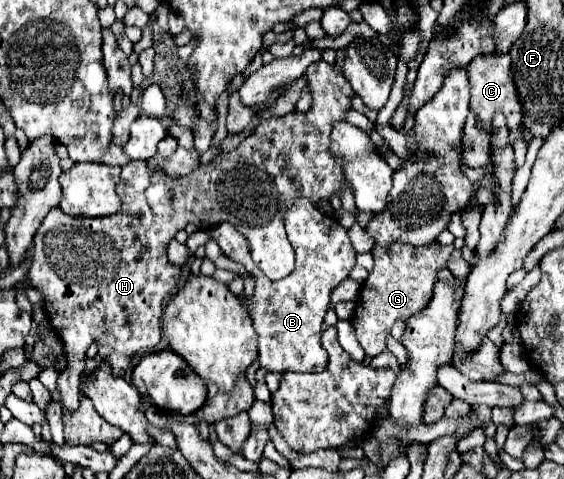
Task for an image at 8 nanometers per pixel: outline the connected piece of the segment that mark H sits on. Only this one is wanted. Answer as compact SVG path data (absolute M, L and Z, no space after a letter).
M321 60L307 68L307 80L309 90L313 90L313 106L309 112L301 114L295 110L283 118L261 120L235 150L219 154L211 160L211 164L201 164L187 176L169 178L161 170L149 174L149 162L143 160L123 166L119 182L123 212L119 212L119 216L107 216L107 220L87 220L85 216L67 216L59 206L47 212L37 234L33 236L31 256L25 256L31 260L25 282L43 294L43 308L49 324L65 344L67 368L59 374L57 380L63 408L75 410L79 406L79 376L85 368L85 352L93 340L99 340L99 356L113 366L115 376L125 374L131 358L137 352L149 350L159 344L163 310L167 302L177 294L181 282L181 268L173 266L167 260L167 244L187 224L209 230L227 220L247 236L253 262L265 272L267 278L281 280L283 276L293 272L295 250L291 248L291 242L287 242L283 214L299 196L305 196L315 204L317 200L329 200L335 192L339 194L341 186L345 184L341 164L329 152L329 134L331 124L335 120L343 120L345 110L351 106L349 98L353 96L345 76L337 68Z

